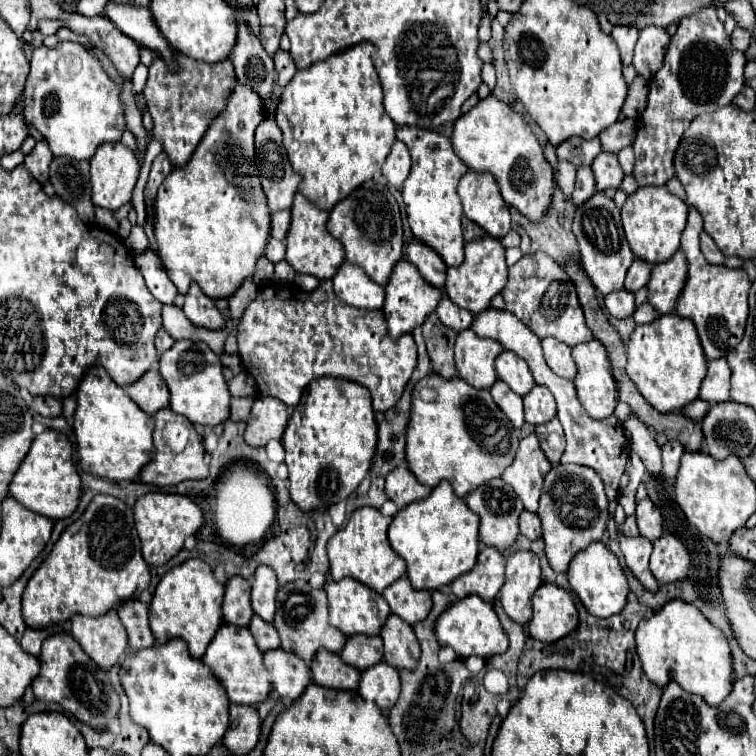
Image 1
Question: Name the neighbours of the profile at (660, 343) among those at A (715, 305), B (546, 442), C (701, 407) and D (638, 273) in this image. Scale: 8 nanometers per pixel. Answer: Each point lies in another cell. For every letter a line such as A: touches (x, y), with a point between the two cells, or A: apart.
A: touches (695, 330)
B: apart
C: touches (689, 402)
D: apart

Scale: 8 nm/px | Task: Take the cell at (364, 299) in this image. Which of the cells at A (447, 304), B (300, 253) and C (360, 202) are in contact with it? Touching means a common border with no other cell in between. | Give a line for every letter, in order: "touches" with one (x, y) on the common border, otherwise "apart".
A: apart
B: touches (337, 269)
C: touches (364, 273)

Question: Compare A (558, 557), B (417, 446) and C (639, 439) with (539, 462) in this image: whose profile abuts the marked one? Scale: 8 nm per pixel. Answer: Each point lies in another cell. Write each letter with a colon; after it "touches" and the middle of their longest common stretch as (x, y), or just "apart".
A: touches (542, 488)
B: touches (513, 458)
C: apart

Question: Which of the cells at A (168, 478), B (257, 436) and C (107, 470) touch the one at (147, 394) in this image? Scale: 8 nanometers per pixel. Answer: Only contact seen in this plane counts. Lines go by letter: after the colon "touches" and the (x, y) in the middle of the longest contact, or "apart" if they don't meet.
A: touches (160, 408)
B: apart
C: touches (136, 404)

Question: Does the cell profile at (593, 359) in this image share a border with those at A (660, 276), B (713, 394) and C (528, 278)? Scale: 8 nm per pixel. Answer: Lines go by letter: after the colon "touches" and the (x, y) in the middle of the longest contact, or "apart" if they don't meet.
A: apart
B: apart
C: touches (581, 342)

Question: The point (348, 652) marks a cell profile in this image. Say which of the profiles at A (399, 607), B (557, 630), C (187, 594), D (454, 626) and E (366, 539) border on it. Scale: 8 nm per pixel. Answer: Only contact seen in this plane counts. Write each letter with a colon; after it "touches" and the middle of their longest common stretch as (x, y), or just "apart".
A: apart
B: apart
C: apart
D: apart
E: apart

